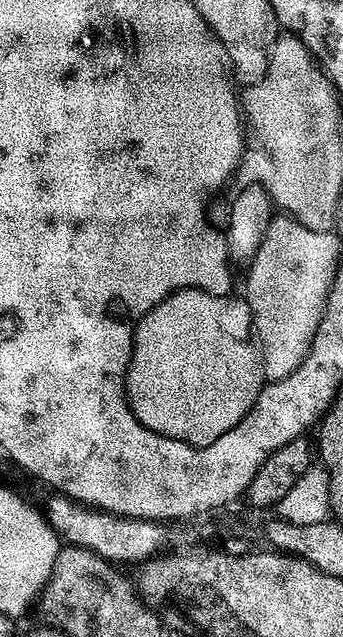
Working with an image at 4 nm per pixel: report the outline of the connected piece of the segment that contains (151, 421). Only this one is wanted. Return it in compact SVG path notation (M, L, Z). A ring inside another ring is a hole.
M183 288L177 290L177 292L170 293L161 303L151 308L135 325L134 339L131 344L130 363L126 371L127 401L138 422L155 434L177 439L178 442L184 442L195 449L215 443L221 435L225 435L227 431L235 427L244 418L244 415L252 409L262 396L266 383L262 355L254 337L250 308L244 298L238 297L237 299L235 295L228 295L226 297L213 296L197 288Z

